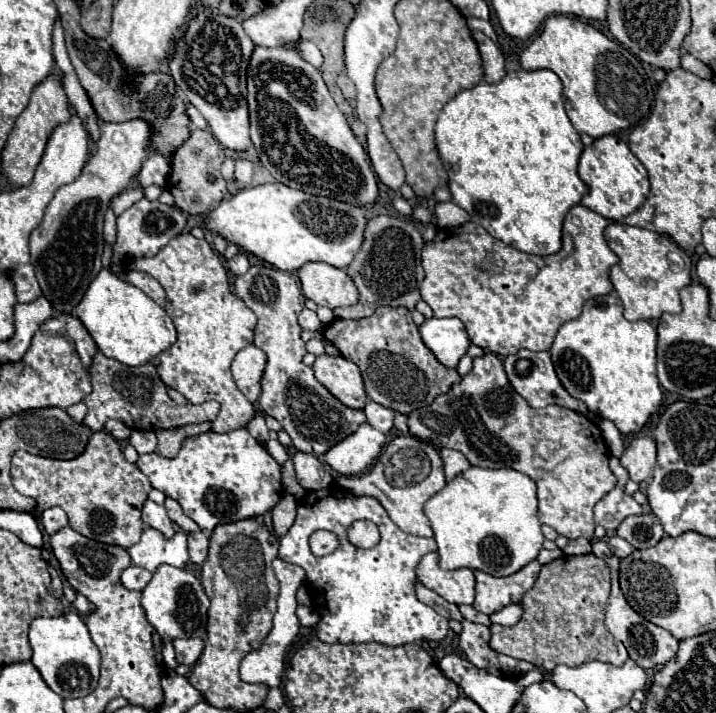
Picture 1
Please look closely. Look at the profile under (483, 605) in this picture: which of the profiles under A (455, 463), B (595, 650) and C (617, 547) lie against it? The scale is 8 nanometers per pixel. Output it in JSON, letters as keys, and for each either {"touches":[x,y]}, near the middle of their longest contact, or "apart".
{"A":"apart","B":{"touches":[532,585]},"C":"apart"}

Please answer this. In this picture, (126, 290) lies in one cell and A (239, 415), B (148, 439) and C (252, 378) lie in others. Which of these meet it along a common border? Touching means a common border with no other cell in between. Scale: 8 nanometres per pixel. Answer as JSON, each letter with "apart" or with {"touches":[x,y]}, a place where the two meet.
{"A":{"touches":[175,329]},"B":"apart","C":"apart"}

